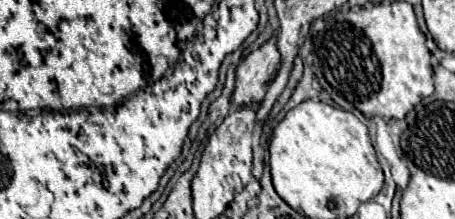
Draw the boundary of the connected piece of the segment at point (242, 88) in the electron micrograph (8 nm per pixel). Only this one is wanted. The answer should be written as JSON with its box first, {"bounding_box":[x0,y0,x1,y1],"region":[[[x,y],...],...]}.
{"bounding_box":[232,37,280,105],"region":[[[276,37],[266,41],[260,49],[252,51],[236,69],[236,91],[232,95],[232,103],[252,105],[264,97],[270,81],[276,77],[280,69],[280,53],[276,47]]]}

